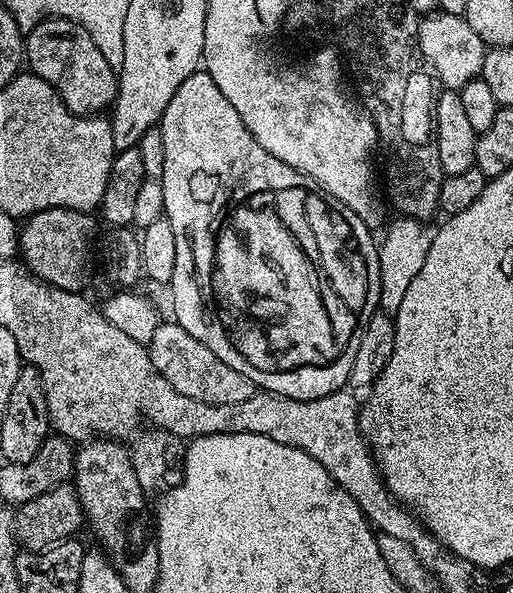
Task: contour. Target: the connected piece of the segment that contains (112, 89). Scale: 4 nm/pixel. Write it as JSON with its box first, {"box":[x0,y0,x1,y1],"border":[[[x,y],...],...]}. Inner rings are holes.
{"box":[25,19,119,115],"border":[[[42,19],[33,30],[26,32],[25,63],[37,77],[53,85],[61,101],[75,115],[106,112],[119,91],[116,68],[111,67],[101,49],[93,45],[93,37],[68,19]]]}

